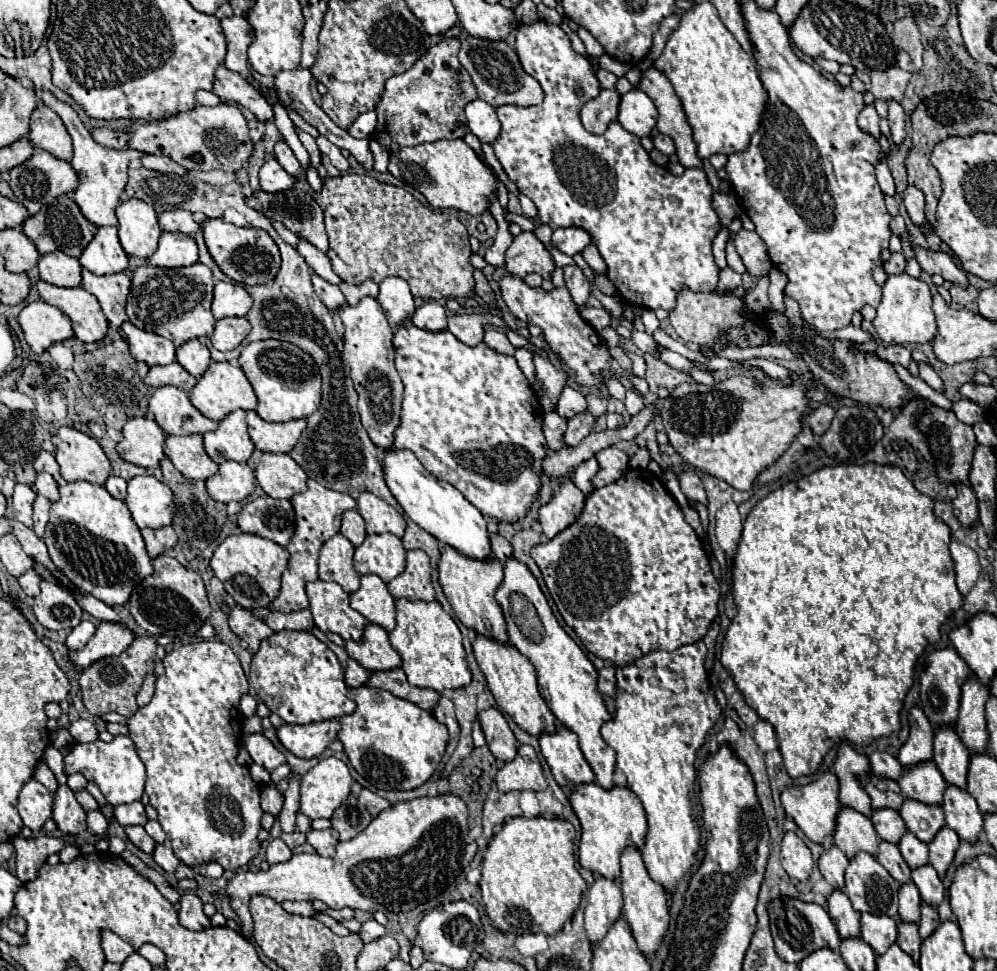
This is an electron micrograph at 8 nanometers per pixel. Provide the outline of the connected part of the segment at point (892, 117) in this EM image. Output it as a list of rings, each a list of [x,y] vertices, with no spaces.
[[[891,100],[889,102],[889,126],[891,126],[891,140],[895,146],[901,146],[903,138],[905,138],[905,112],[901,108],[899,102]]]

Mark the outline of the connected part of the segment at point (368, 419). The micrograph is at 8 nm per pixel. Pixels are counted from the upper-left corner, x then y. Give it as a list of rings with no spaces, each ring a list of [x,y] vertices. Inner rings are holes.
[[[363,298],[357,306],[345,304],[335,312],[345,324],[343,362],[351,368],[351,380],[359,394],[359,416],[371,442],[379,448],[393,448],[393,432],[401,424],[403,384],[395,368],[393,332],[375,298]]]

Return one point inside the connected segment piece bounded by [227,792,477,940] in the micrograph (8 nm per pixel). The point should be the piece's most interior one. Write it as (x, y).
(395, 862)

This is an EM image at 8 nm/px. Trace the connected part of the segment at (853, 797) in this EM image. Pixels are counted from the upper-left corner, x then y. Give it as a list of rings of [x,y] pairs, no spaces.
[[[843,742],[837,750],[835,776],[839,778],[839,800],[845,808],[853,808],[863,816],[871,816],[873,808],[869,804],[869,794],[865,792],[865,780],[871,776],[869,758],[855,752],[851,744]]]

